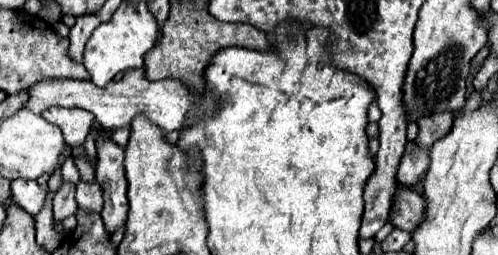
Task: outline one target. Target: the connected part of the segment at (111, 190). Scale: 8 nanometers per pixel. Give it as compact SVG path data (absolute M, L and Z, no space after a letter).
M98 132L96 148L98 148L96 180L102 186L102 194L104 194L104 208L100 216L104 220L106 232L112 234L126 224L126 212L128 212L124 150L118 144L114 144L112 138L104 138L102 132Z

